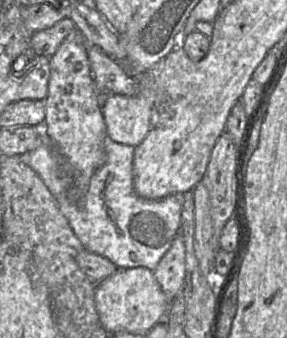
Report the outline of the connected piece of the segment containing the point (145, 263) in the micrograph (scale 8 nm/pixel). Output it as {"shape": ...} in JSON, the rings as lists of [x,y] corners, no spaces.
{"shape":[[[108,135],[104,147],[104,163],[91,177],[87,190],[77,194],[73,187],[73,172],[51,145],[49,138],[48,142],[44,142],[37,148],[18,157],[42,179],[85,250],[107,258],[118,269],[145,267],[154,271],[179,233],[183,194],[171,194],[155,200],[140,197],[134,189],[133,158],[135,147],[114,142]]]}

